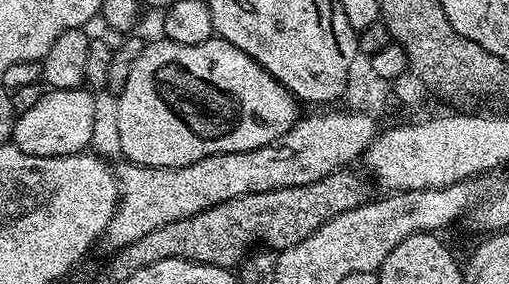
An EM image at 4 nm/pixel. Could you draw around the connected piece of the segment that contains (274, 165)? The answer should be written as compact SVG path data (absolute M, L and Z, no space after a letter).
M332 109L328 115L310 115L301 118L294 124L294 128L284 136L280 143L281 145L275 145L273 147L261 147L260 149L252 149L251 151L245 151L244 153L224 153L223 155L213 155L212 157L204 157L200 161L196 161L192 165L187 167L141 167L139 163L132 163L129 161L122 161L119 167L116 167L116 174L118 177L118 186L120 188L120 198L118 201L118 208L114 214L114 219L108 225L104 236L104 243L112 247L111 249L119 249L121 247L127 247L132 241L140 241L140 237L148 237L148 233L152 233L152 229L156 229L160 225L168 225L169 223L175 223L180 221L184 217L192 217L196 213L201 211L207 211L212 209L216 205L220 205L224 201L232 201L236 197L244 197L248 193L264 193L265 191L271 191L272 189L288 189L292 185L312 185L312 181L320 181L324 177L328 177L333 171L341 171L349 168L353 159L361 160L365 156L366 150L370 147L370 142L374 140L376 134L376 128L374 128L373 114L367 113L362 109L346 109L348 111L334 111L338 109Z

